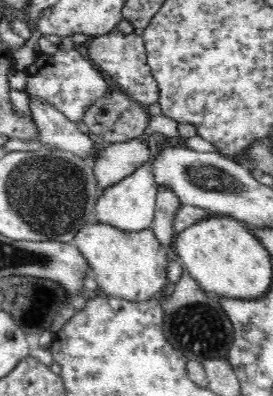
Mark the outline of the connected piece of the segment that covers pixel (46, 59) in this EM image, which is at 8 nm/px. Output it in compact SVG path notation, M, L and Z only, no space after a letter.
M60 44L57 52L46 54L37 52L32 56L32 64L24 70L27 76L25 92L38 102L45 102L60 111L73 123L85 128L86 118L82 114L93 109L94 104L110 89L102 72L93 62L72 48Z

